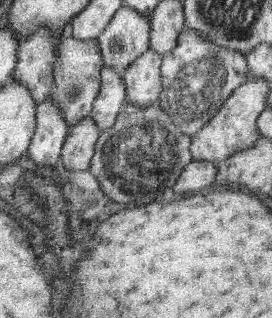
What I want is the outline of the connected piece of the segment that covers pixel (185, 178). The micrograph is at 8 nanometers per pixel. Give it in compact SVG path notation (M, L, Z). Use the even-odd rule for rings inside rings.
M195 161L185 167L181 178L174 184L173 190L177 193L191 192L196 194L201 188L216 184L218 164L209 161Z

